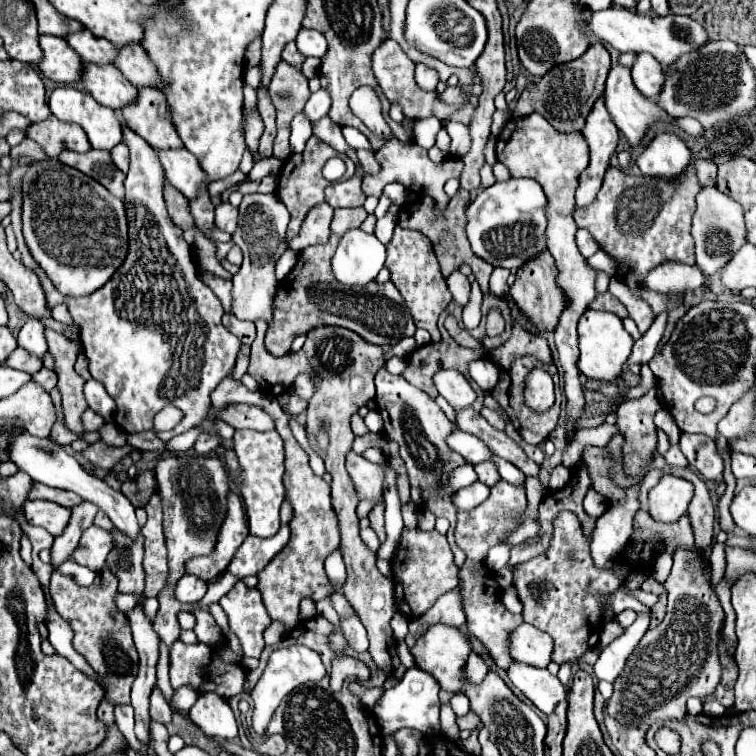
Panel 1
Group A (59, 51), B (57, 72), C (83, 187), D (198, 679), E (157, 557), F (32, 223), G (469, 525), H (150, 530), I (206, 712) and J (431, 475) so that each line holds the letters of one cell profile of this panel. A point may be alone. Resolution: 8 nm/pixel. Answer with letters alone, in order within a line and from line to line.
A B
C F
D
E H
G
I
J

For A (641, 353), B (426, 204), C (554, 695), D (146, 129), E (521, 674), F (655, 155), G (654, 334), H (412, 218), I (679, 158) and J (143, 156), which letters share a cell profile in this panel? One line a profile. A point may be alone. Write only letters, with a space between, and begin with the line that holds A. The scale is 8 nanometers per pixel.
A G
B H
C E
D
F I
J

